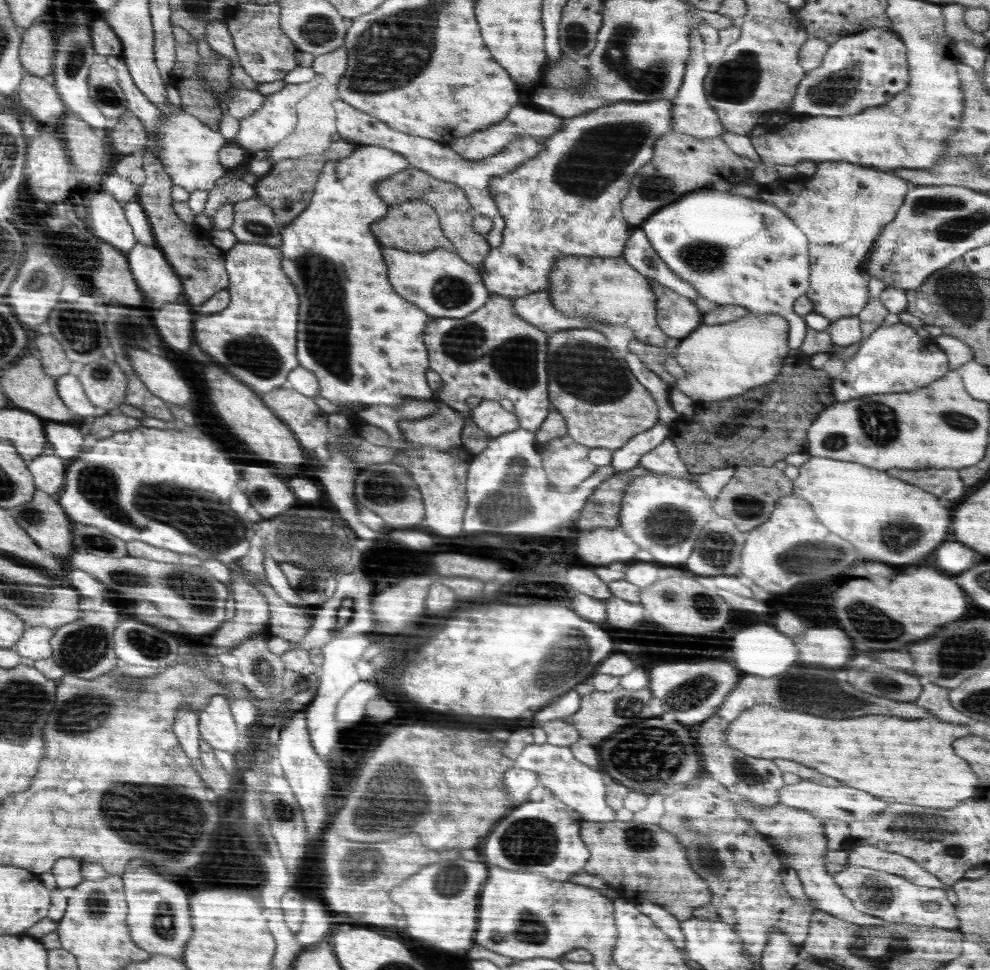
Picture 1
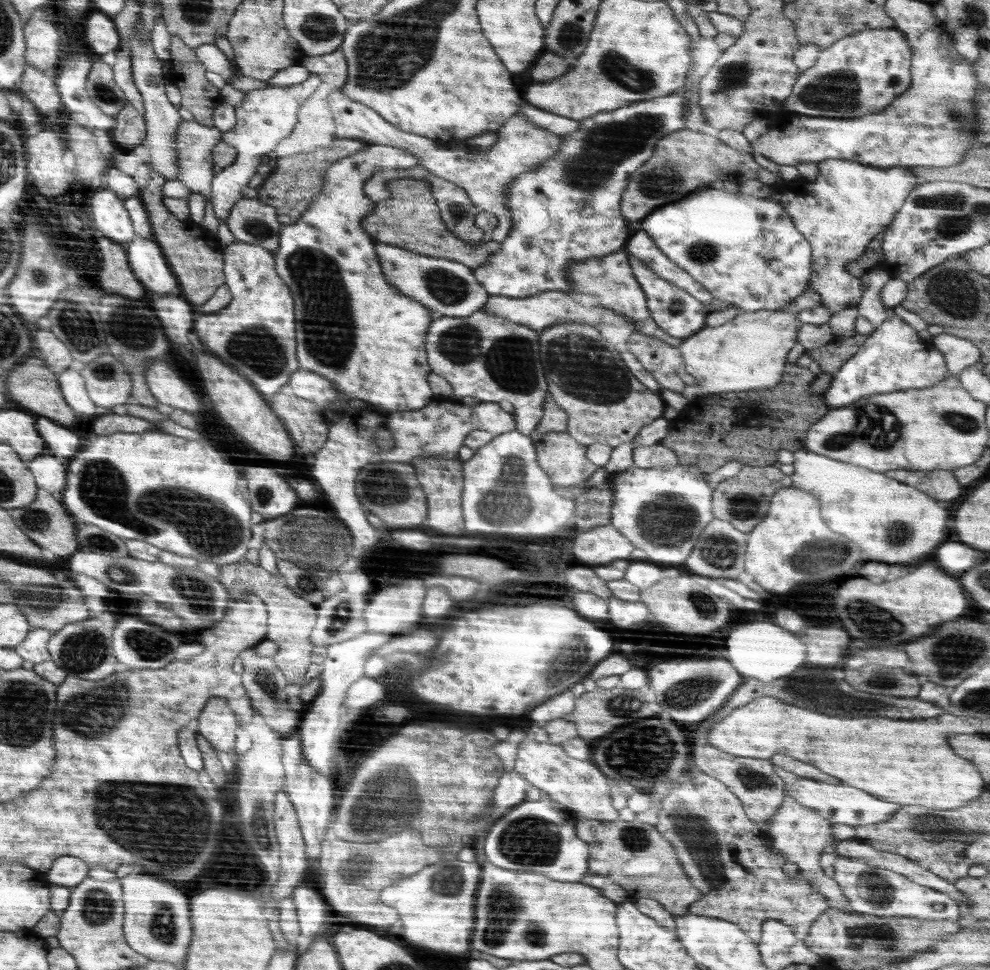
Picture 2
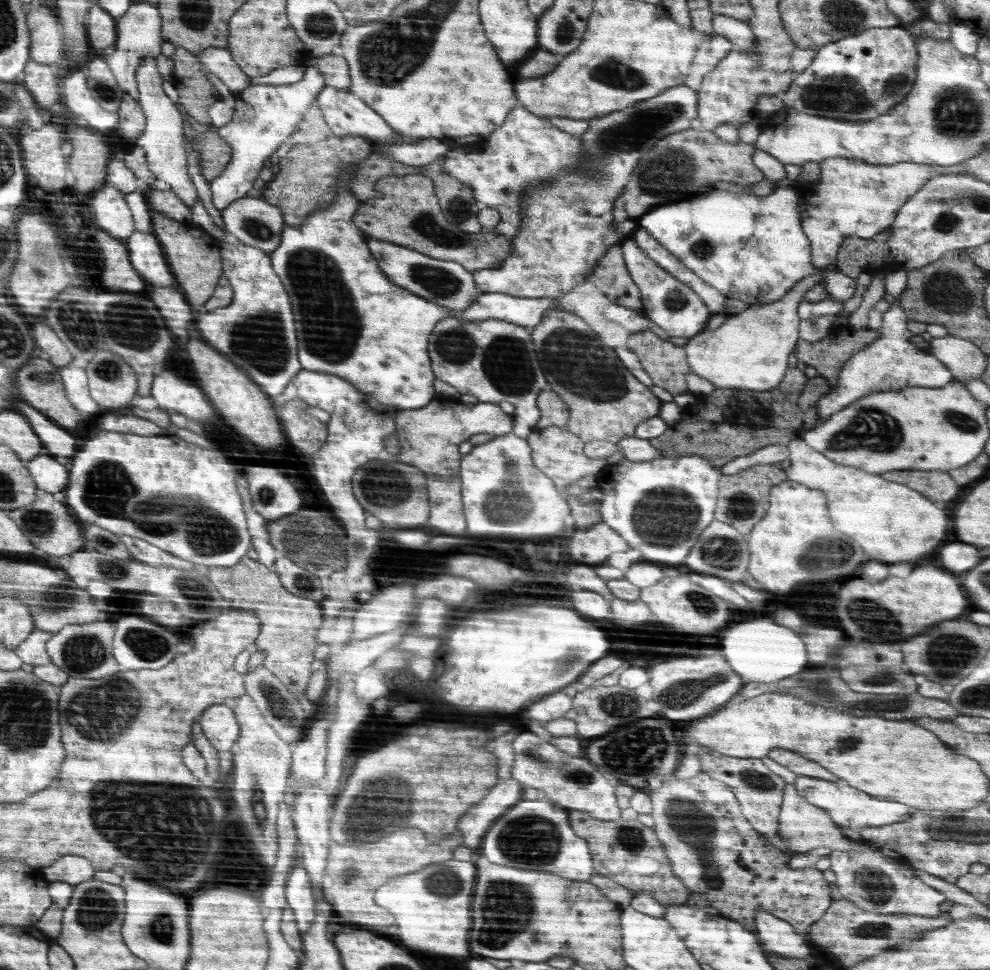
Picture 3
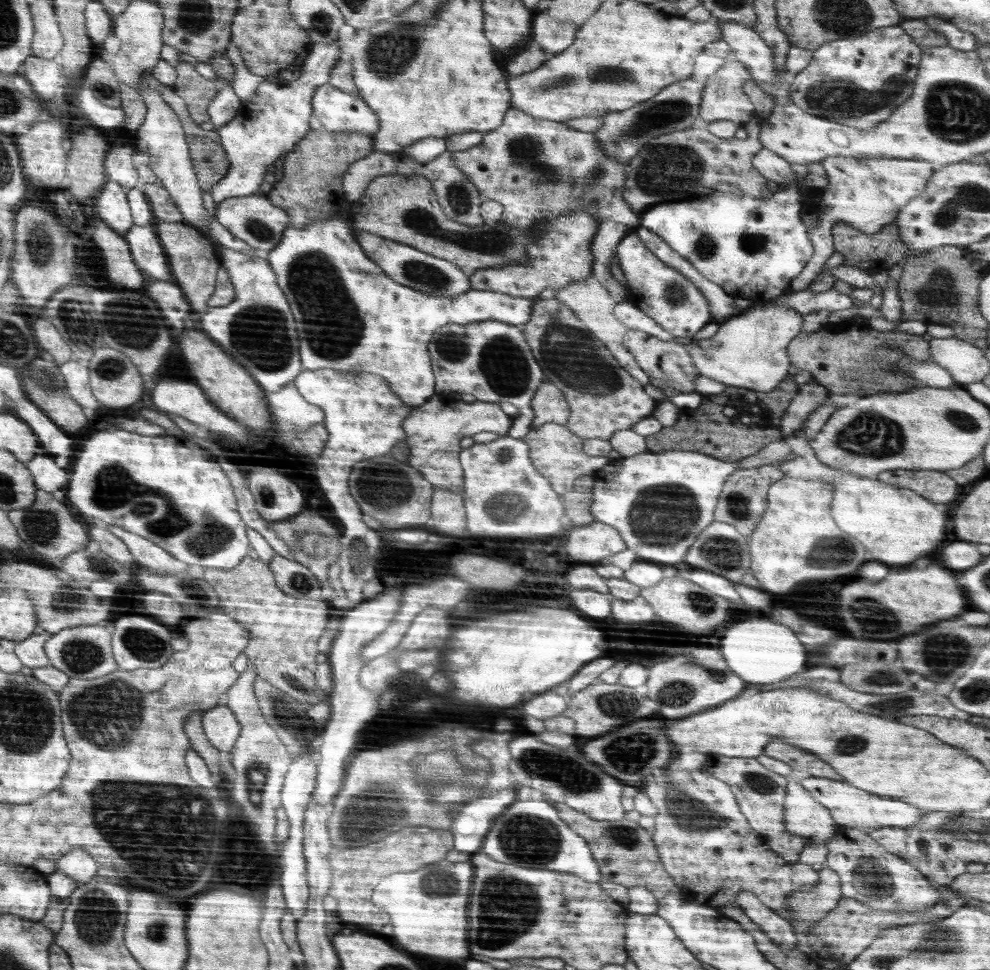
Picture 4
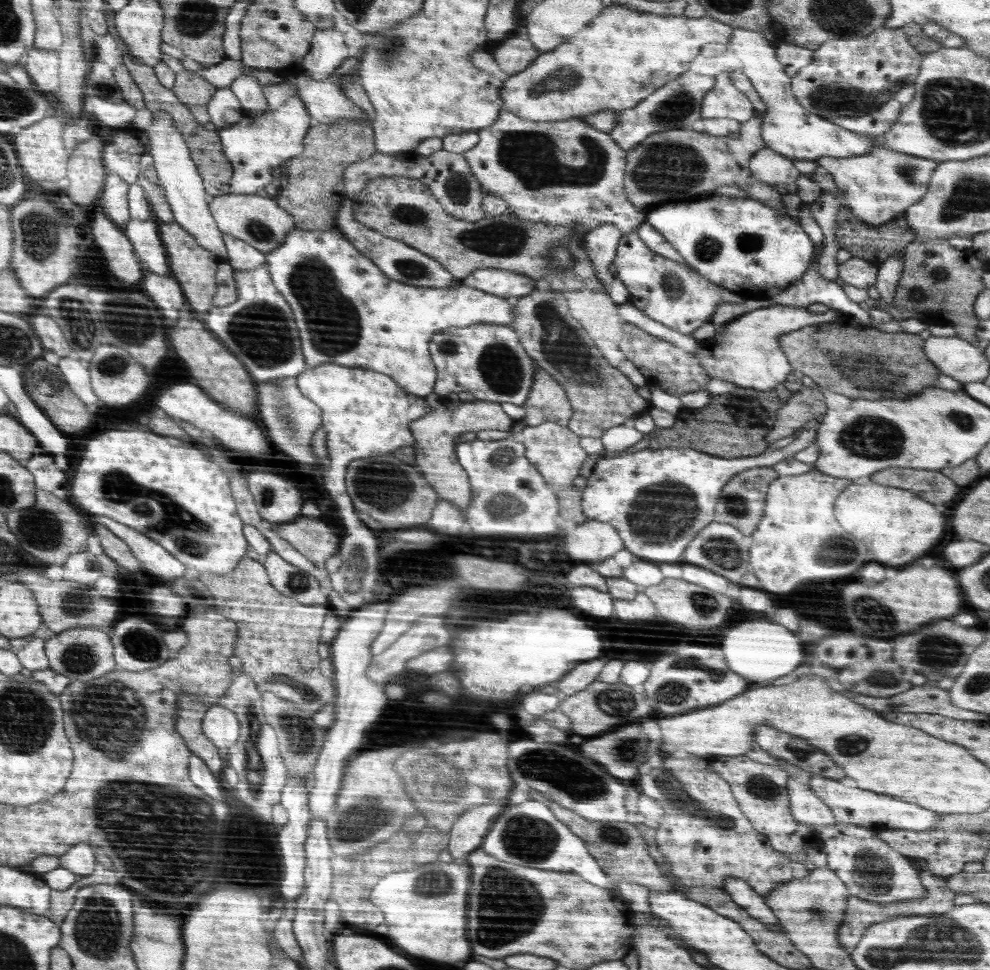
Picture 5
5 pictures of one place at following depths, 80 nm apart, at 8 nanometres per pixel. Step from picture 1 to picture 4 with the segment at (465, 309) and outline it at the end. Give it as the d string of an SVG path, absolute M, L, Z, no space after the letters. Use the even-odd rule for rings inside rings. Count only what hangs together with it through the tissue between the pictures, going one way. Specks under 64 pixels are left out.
M356 228L353 231L365 254L370 259L373 259L386 275L404 286L412 287L414 290L419 290L426 294L450 297L451 299L466 292L468 289L472 289L469 277L464 275L454 262L448 262L446 259L438 258L406 243L382 238L377 234L372 234L370 231Z

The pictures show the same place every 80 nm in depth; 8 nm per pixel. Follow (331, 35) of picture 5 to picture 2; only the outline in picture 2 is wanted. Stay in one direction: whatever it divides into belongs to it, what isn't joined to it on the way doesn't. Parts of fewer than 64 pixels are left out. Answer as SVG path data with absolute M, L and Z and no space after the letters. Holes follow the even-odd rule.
M310 75L304 82L290 86L262 87L261 89L245 91L241 106L235 107L236 126L230 132L223 132L221 140L229 143L237 150L236 161L232 165L216 173L213 178L212 208L216 219L226 220L235 202L243 198L243 190L250 179L257 173L262 155L269 155L277 148L279 142L288 137L298 123L300 107L316 92L321 85L318 75Z

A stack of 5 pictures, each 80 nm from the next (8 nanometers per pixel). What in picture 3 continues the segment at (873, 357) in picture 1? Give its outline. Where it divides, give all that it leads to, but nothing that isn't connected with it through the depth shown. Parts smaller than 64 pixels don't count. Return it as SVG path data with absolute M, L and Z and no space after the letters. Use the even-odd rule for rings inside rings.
M894 302L882 315L879 339L865 346L846 362L841 370L838 384L817 402L817 422L824 422L835 412L868 392L898 391L912 387L940 388L954 380L952 373L933 354L918 350L909 338L906 328L907 316L904 309Z

